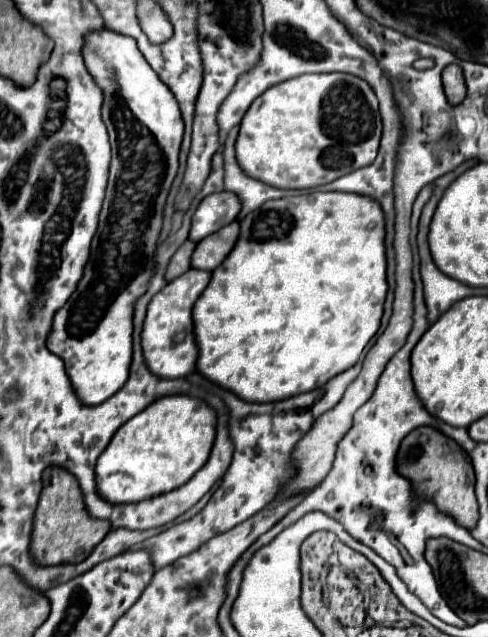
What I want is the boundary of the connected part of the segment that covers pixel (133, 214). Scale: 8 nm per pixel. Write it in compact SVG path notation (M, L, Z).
M99 30L87 36L87 44L83 48L83 58L87 62L87 70L91 72L91 76L95 78L95 82L101 86L105 102L103 102L103 122L109 130L109 140L111 140L111 166L109 166L109 184L105 190L105 200L103 200L103 208L99 212L99 228L93 236L91 242L91 254L87 260L87 266L83 270L83 278L79 280L79 286L75 290L75 294L71 294L71 298L65 302L63 308L57 310L55 318L53 318L53 330L47 336L47 348L57 354L63 362L65 362L65 372L77 392L77 396L81 398L81 402L85 402L87 406L95 406L105 402L107 398L111 398L117 390L123 388L123 384L129 378L129 366L131 366L131 358L133 358L133 342L131 342L131 334L133 334L133 310L135 310L135 302L145 294L149 278L155 272L155 256L157 256L157 240L163 228L163 210L165 210L165 202L171 190L171 184L177 176L179 170L179 150L181 150L181 142L183 142L183 118L181 118L181 110L175 102L175 96L171 94L171 90L159 80L159 76L155 74L155 70L147 64L147 60L143 58L143 54L139 52L135 40L131 40L129 36L117 34L113 30Z

